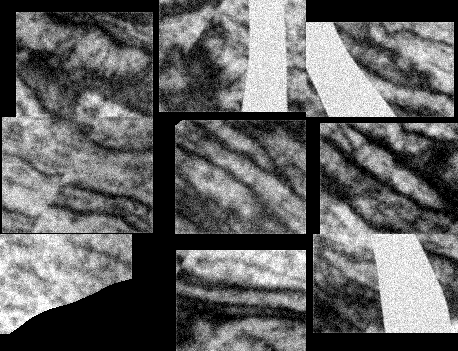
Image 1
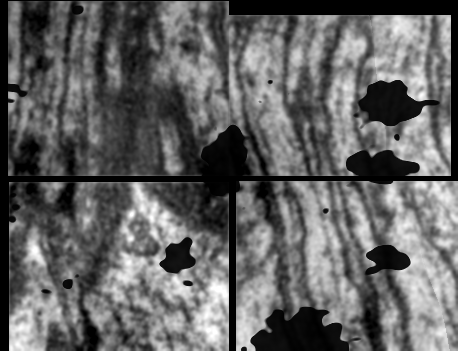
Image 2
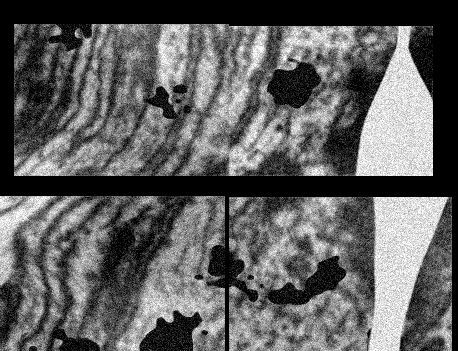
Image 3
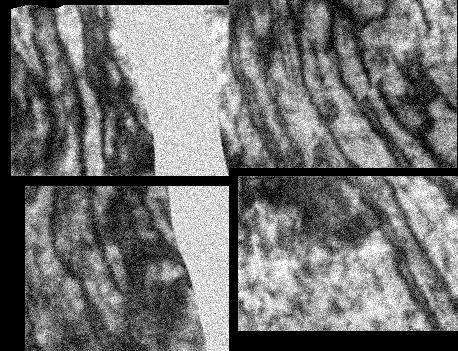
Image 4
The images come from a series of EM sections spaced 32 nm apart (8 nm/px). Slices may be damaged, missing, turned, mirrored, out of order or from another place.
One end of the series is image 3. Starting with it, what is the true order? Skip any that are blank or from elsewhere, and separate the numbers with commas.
3, 2, 4, 1

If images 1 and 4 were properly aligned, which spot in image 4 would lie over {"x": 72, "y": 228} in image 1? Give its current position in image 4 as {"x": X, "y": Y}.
{"x": 443, "y": 215}

